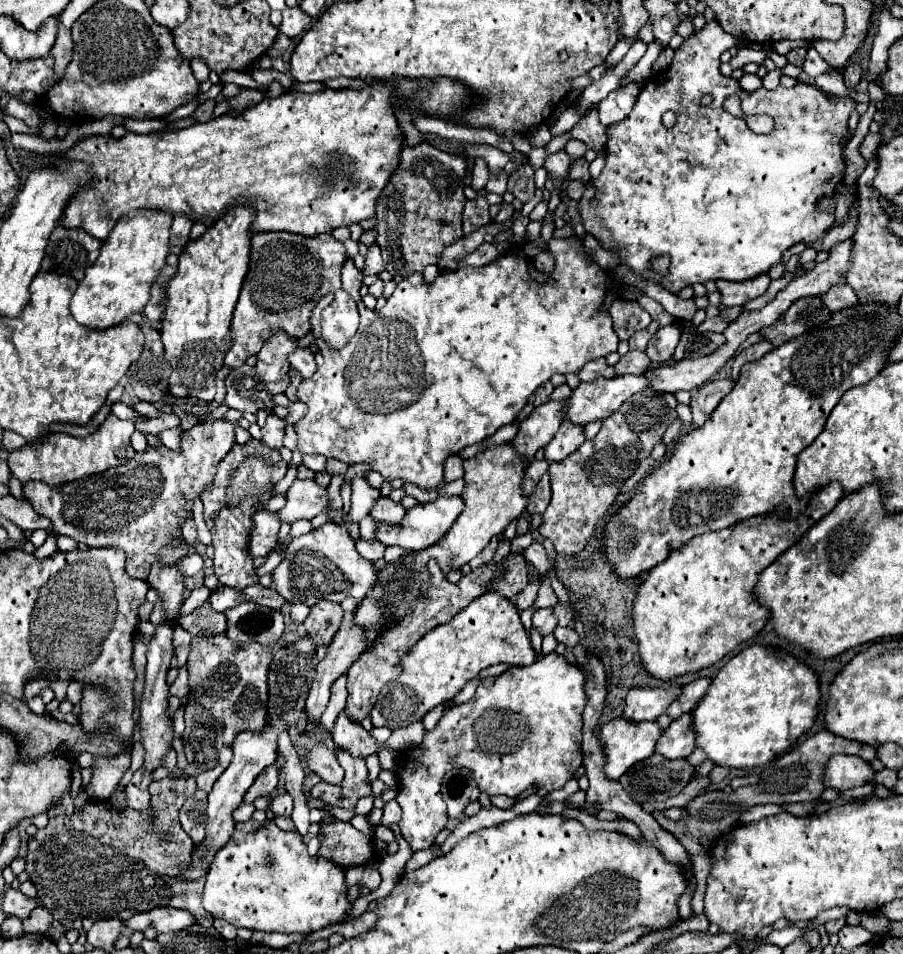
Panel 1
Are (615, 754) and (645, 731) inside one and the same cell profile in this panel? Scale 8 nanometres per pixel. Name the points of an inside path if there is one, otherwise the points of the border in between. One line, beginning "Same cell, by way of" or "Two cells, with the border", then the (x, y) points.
Same cell, by way of (628, 745)

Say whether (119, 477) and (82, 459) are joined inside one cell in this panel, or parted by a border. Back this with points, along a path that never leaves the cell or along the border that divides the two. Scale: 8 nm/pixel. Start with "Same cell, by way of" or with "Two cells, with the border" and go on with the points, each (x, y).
Two cells, with the border (54, 487), (108, 471), (110, 468), (120, 467), (130, 462), (137, 453)

